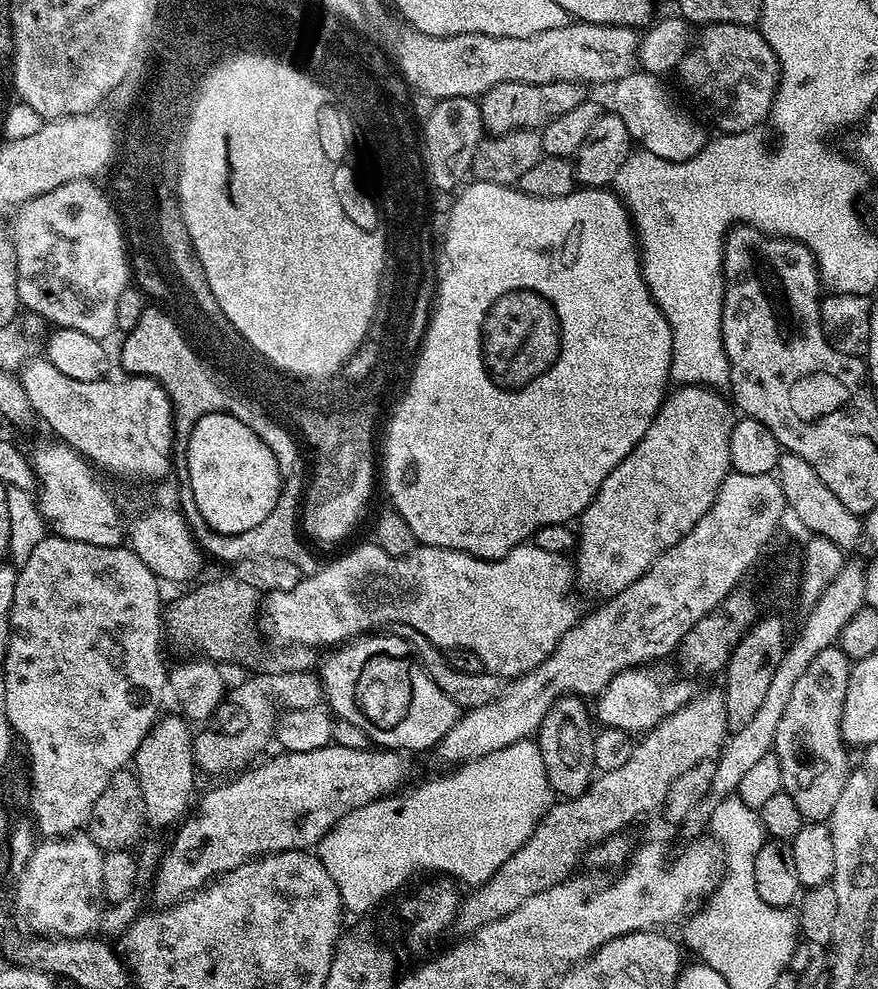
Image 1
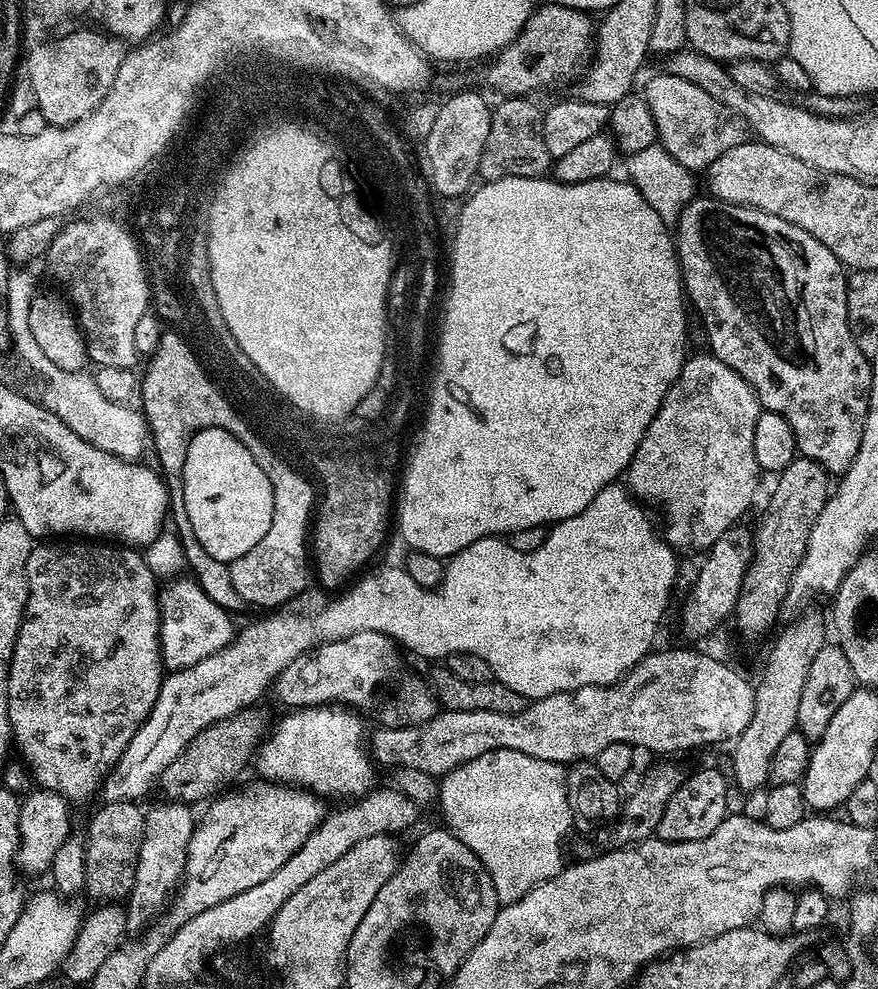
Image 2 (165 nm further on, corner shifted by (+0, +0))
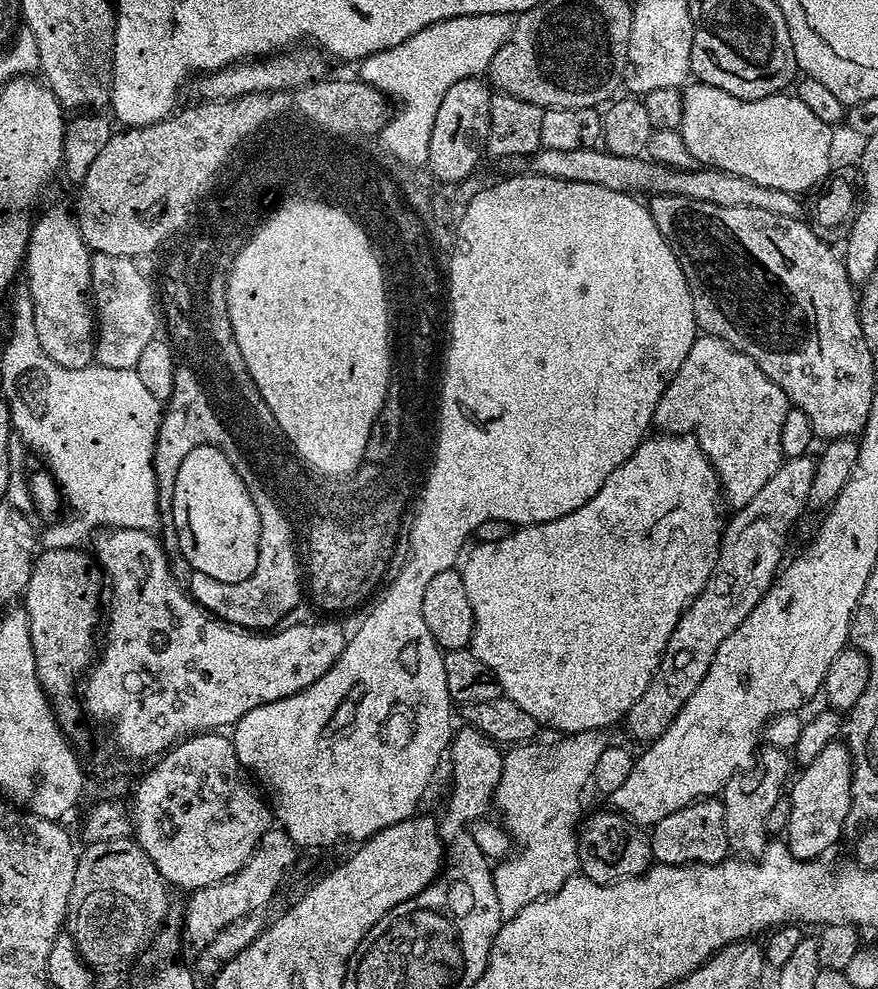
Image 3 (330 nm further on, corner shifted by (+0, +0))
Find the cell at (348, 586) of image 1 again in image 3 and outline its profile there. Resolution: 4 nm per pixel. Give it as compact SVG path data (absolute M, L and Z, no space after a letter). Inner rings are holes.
M691 434L649 435L636 447L634 454L630 454L630 458L626 458L626 462L622 462L622 466L618 466L618 470L614 470L614 474L610 474L610 478L606 478L606 482L602 482L602 490L598 490L598 494L594 494L594 498L590 498L582 506L578 506L578 510L574 510L570 514L562 514L562 518L554 518L550 522L526 524L517 527L512 535L502 538L498 542L477 543L475 545L476 549L472 553L469 551L463 557L462 575L466 582L466 595L470 597L470 606L474 610L474 618L476 619L476 627L472 629L472 643L470 645L472 653L478 658L482 658L482 662L486 662L486 666L490 666L490 670L495 674L497 682L500 683L501 693L507 696L509 700L518 702L518 706L522 706L522 710L526 710L526 714L530 714L530 718L534 718L537 725L544 727L545 724L548 728L557 728L560 734L575 734L586 730L594 730L595 728L608 730L611 729L611 724L616 724L619 720L621 723L634 706L634 702L638 702L638 698L642 698L642 690L646 690L646 686L650 686L650 678L654 678L654 670L658 670L658 662L666 650L666 642L670 638L670 634L674 634L674 626L678 626L678 618L688 609L688 604L702 590L702 586L706 586L706 582L714 570L714 562L718 558L718 550L720 549L720 535L724 533L726 523L725 517L720 517L720 504L722 508L722 485L720 479L716 477L714 466L698 446L695 436Z

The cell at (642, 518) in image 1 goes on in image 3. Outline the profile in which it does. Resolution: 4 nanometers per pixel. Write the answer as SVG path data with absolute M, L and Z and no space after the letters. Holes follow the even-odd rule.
M697 335L686 362L666 386L654 410L653 425L664 434L691 434L716 470L729 509L746 506L785 459L782 421L790 405L782 391L746 354L722 338Z

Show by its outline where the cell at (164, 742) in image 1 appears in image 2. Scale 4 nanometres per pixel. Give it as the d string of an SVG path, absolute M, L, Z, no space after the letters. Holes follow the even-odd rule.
M159 802L144 812L142 850L138 850L138 870L134 870L134 886L126 897L128 931L140 934L165 911L184 878L188 843L194 827L193 809L186 804Z

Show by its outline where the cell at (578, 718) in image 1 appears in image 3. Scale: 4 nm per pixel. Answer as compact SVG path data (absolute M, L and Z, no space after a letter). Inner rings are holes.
M619 810L592 812L583 817L576 845L580 855L579 871L599 884L613 884L640 876L653 863L652 841L643 827L637 826Z

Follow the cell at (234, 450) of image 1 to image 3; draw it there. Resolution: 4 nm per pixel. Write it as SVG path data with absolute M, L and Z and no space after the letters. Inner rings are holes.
M201 450L192 452L188 460L184 460L184 468L180 468L180 481L176 483L176 524L180 528L179 534L174 538L174 544L180 547L180 552L184 555L184 560L189 564L192 572L210 574L218 582L242 582L254 574L254 566L258 566L258 550L260 549L260 515L253 504L248 504L247 488L240 488L242 478L236 473L236 468L228 468L228 463L216 452Z

